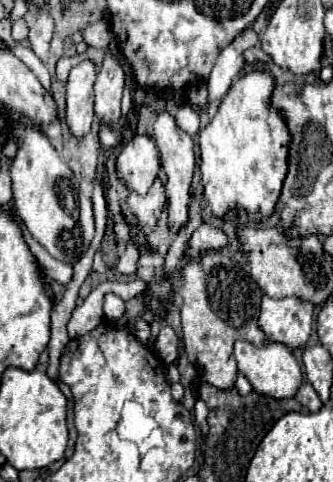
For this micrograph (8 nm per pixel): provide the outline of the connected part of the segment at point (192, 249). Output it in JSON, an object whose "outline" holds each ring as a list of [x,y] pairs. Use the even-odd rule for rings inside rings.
{"outline":[[[201,224],[193,232],[193,236],[189,238],[183,258],[189,258],[189,260],[199,258],[201,252],[205,252],[205,250],[221,250],[225,244],[227,244],[227,238],[225,238],[225,234],[221,230],[209,226],[209,224]]]}

